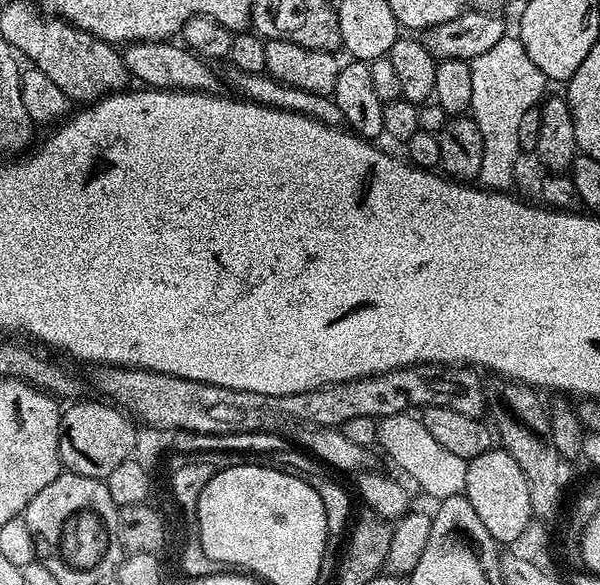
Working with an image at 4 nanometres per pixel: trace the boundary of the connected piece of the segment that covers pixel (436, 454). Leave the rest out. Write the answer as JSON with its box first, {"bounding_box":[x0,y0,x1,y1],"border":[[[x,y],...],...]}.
{"bounding_box":[377,412,469,499],"border":[[[408,412],[382,417],[377,422],[377,445],[382,449],[411,480],[434,499],[450,497],[456,493],[464,494],[467,467],[469,463],[459,459],[451,451],[439,447],[437,440],[430,435],[427,427],[416,416],[409,417]]]}

